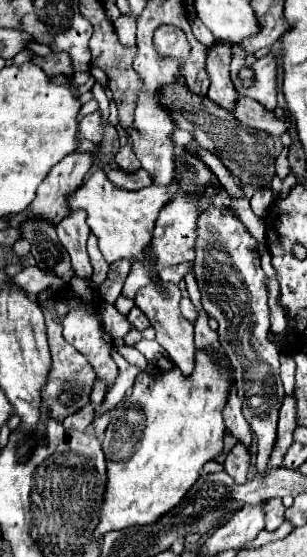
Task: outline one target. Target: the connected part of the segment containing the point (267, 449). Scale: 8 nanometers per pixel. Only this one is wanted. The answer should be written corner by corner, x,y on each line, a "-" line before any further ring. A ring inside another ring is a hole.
209,203
201,209
201,215
197,219
197,241
195,241
195,261
193,271
201,289
203,307
209,313
209,317
215,317
219,323
219,343
223,351
227,351
227,357
235,369
235,387
237,395
243,401
243,417
249,421
251,431
257,437
257,471
263,475
269,471
269,459
271,451
277,441
277,421
279,421
279,407
283,401
283,383
279,379
279,347
269,339
269,317
263,313
263,301
257,291
261,291
261,255
257,249
259,241
245,229
241,219
235,215
235,209
231,207
217,207
215,203

